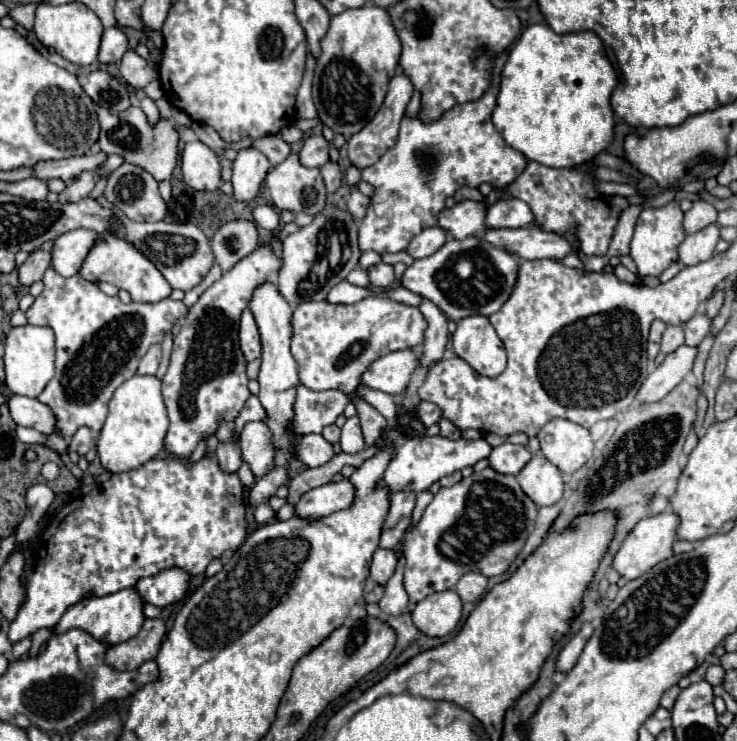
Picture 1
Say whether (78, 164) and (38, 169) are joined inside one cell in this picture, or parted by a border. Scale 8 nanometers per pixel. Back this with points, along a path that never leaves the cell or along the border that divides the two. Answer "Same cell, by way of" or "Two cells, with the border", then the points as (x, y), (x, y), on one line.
Same cell, by way of (58, 170)

